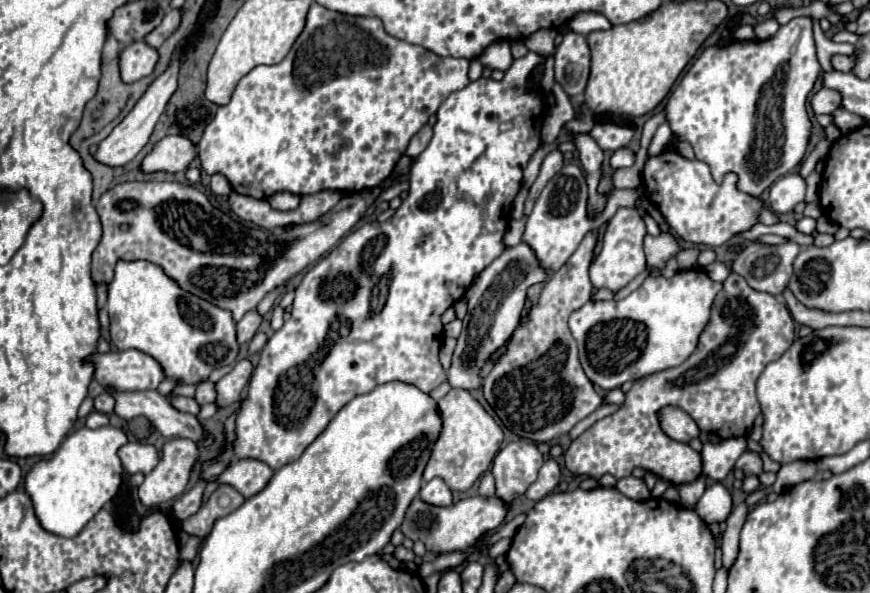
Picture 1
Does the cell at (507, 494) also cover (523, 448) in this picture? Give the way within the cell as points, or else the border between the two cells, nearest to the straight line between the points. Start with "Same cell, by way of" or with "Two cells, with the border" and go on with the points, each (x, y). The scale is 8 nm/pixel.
Same cell, by way of (526, 476)

